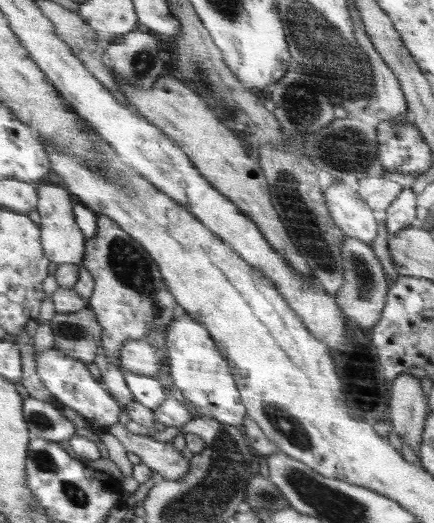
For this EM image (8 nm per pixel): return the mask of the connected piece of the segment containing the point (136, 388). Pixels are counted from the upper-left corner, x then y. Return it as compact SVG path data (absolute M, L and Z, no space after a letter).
M126 369L123 374L134 400L143 406L150 409L159 408L159 405L166 399L164 388L155 377Z

